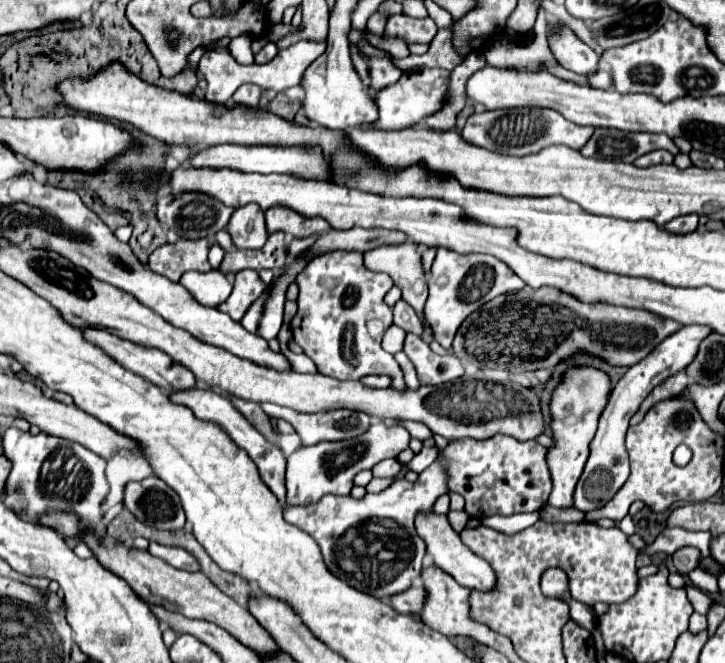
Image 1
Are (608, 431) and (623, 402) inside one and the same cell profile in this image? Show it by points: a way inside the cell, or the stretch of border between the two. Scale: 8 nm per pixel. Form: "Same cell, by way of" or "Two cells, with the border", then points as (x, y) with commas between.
Same cell, by way of (615, 417)

